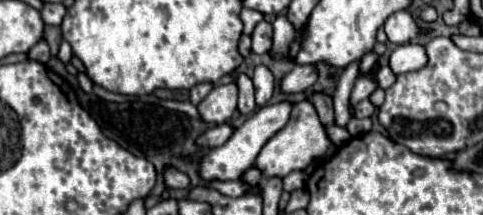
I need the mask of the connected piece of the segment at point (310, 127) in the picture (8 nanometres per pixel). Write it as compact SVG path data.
M301 100L301 102L293 104L289 122L271 140L267 140L267 144L261 148L261 152L255 160L255 168L259 168L263 178L273 178L273 176L285 178L289 172L305 170L319 156L325 156L329 146L331 146L331 142L325 134L325 128L321 126L321 122L317 118L315 106L309 100Z

